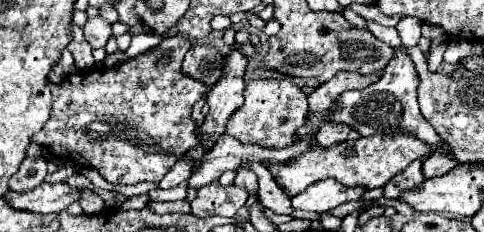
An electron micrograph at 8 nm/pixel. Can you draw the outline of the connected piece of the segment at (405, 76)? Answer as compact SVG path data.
M405 16L399 20L395 30L399 32L401 46L393 50L391 64L387 64L381 80L377 84L363 88L363 90L343 92L339 98L337 110L329 118L335 122L345 122L345 124L353 126L361 136L373 136L373 134L385 134L387 136L393 132L403 132L403 134L409 132L409 134L415 134L425 144L429 144L433 148L433 152L451 154L451 146L447 142L443 142L443 138L435 132L435 128L431 128L431 124L423 118L423 114L419 110L419 104L417 104L417 84L419 84L417 72L413 68L413 60L405 52L405 48L417 46L417 42L421 38L421 22L415 20L413 16Z

